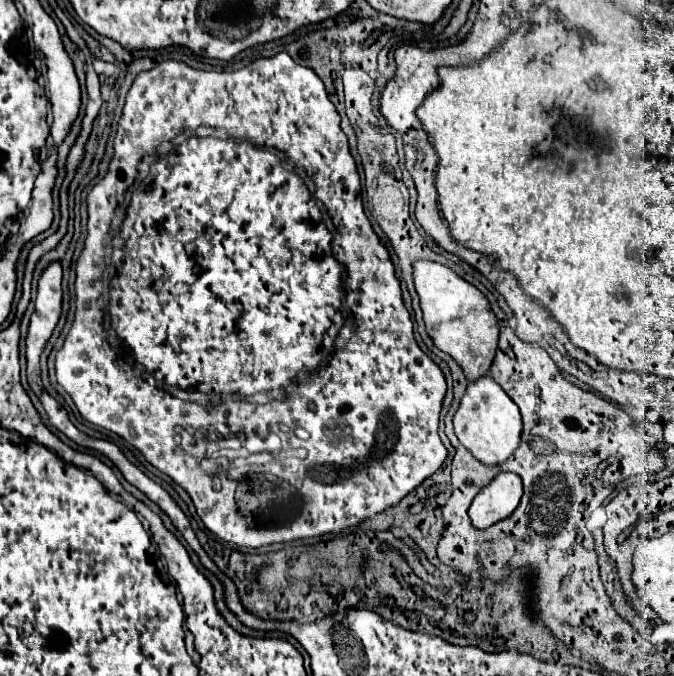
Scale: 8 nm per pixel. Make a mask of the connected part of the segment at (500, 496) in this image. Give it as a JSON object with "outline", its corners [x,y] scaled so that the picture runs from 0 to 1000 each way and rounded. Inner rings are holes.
{"outline":[[[740,700],[728,714],[723,714],[702,738],[696,750],[696,765],[702,780],[720,783],[731,774],[755,765],[776,732],[773,706],[764,700]]]}

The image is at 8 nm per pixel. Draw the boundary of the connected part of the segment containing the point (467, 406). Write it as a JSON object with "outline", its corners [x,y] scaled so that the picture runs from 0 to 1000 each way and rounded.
{"outline":[[[728,555],[696,564],[684,599],[672,617],[672,629],[684,658],[690,658],[720,688],[740,688],[770,658],[773,643],[770,602],[755,590],[755,584],[743,575],[740,567],[734,567]]]}

